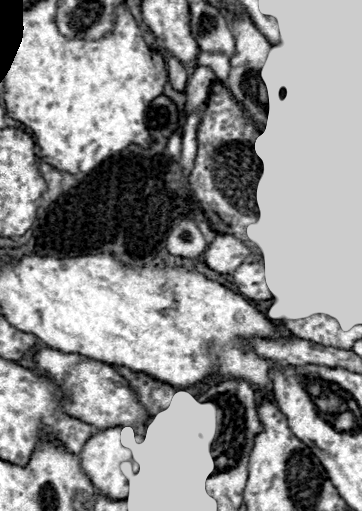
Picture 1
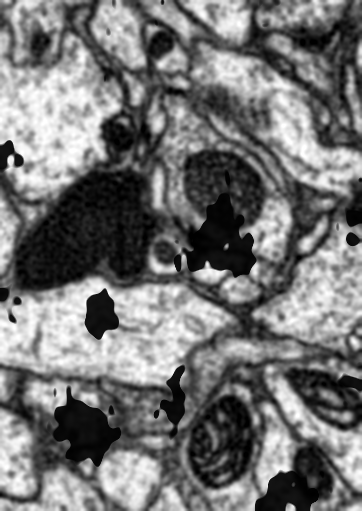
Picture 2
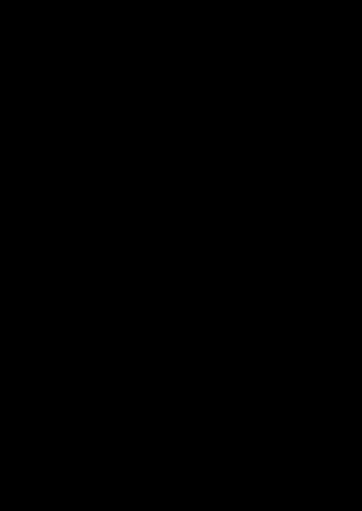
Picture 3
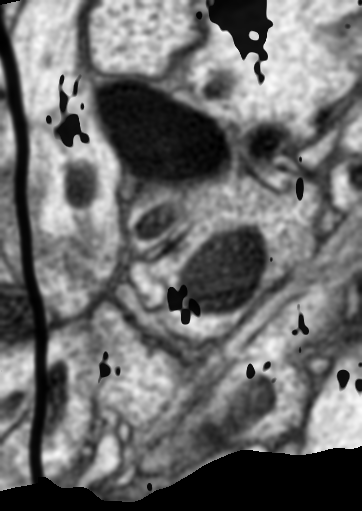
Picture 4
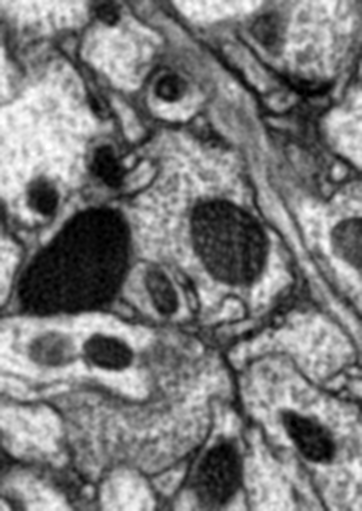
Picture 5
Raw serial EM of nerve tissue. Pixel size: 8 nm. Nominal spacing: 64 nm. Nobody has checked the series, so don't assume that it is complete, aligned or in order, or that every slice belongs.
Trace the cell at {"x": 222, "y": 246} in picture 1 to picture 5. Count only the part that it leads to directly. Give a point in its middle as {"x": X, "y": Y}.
{"x": 233, "y": 310}

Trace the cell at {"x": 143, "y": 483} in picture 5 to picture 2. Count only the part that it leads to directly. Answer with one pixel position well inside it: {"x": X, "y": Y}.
{"x": 130, "y": 477}

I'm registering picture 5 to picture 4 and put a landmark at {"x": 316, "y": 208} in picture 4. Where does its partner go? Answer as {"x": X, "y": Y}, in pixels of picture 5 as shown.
{"x": 185, "y": 139}

